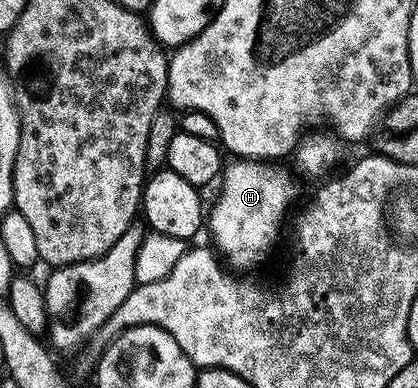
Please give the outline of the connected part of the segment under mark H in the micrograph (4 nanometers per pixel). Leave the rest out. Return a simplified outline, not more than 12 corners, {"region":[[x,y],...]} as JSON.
{"region":[[238,160],[209,213],[231,269],[260,263],[298,196],[293,171]]}

